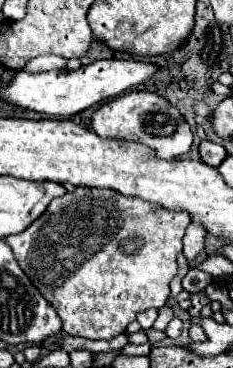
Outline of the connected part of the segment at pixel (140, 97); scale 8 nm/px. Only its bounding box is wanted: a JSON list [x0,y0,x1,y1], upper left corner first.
[93,90,193,158]

